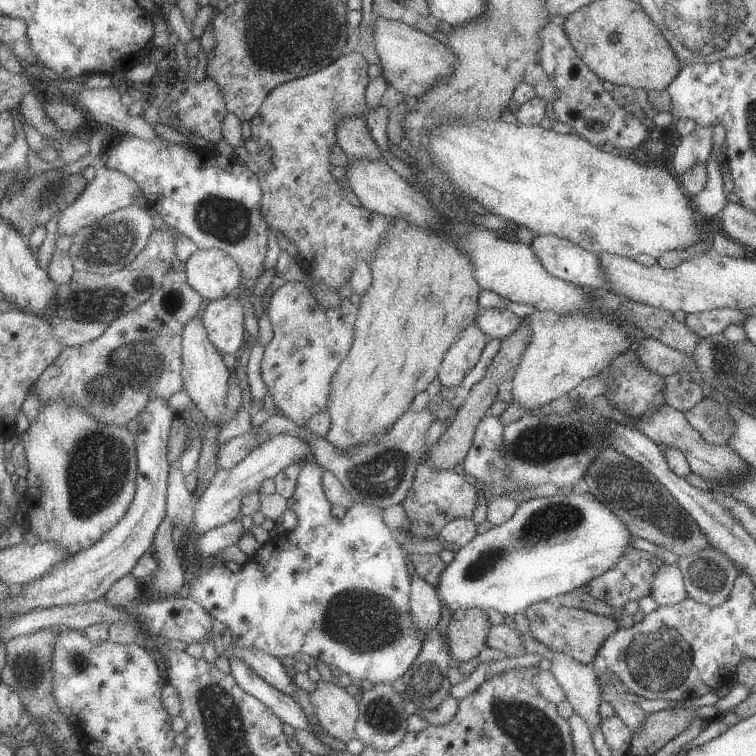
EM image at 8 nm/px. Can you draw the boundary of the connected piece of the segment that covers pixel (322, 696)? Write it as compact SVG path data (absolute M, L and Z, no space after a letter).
M322 678L313 694L313 701L323 728L334 738L345 743L357 738L358 712L361 710L342 684L326 682Z

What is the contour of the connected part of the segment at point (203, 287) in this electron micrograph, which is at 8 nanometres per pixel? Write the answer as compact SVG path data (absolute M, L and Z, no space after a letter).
M199 249L187 261L190 284L209 302L239 292L244 270L222 249Z

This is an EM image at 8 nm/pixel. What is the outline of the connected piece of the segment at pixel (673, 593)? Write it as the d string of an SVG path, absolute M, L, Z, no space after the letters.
M677 563L662 564L662 568L654 574L654 582L650 586L650 596L659 607L678 604L688 597Z

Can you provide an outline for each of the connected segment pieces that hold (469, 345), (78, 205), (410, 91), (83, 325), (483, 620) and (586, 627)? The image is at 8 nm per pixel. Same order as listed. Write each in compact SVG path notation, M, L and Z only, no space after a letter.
M476 321L464 330L453 347L447 351L437 374L444 391L450 392L452 388L462 384L466 374L476 366L488 339L478 328Z
M105 166L97 170L96 178L89 184L85 193L63 212L56 236L57 238L62 238L64 234L74 236L97 220L136 204L142 195L146 197L146 192L142 186L139 186L138 180L128 176L126 172L112 170L109 166Z
M377 17L372 32L383 77L388 85L402 92L407 99L420 97L430 86L450 76L458 64L452 50L448 50L437 38L402 21Z
M76 319L57 320L54 322L56 335L68 347L79 347L89 342L102 338L110 323L107 322L86 322Z
M478 608L451 613L447 645L455 664L472 660L482 652L490 626L487 613Z
M549 600L531 604L526 608L524 615L528 618L531 636L538 642L550 648L552 652L562 651L562 654L568 654L570 658L582 664L593 663L606 638L618 630L618 620L612 617L572 607L556 606Z

